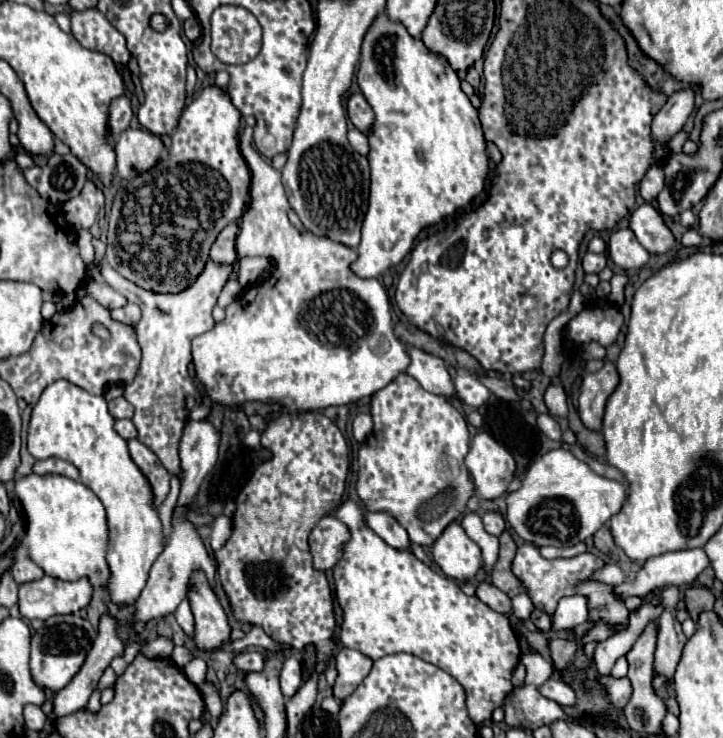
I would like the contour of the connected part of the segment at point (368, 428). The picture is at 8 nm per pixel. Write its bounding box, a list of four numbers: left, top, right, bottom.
[352,413,372,443]

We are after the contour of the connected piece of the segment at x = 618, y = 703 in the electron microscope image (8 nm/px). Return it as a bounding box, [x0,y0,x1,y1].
[602,675,632,709]

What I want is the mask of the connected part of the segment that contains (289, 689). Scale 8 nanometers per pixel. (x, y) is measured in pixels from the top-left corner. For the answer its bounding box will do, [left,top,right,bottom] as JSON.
[280,657,302,697]

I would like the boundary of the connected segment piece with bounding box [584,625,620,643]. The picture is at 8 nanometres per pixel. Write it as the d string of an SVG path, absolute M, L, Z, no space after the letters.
M596 625L586 637L584 637L584 641L588 643L590 639L596 639L596 641L604 641L604 639L608 639L608 637L612 637L614 633L618 633L620 631L620 627L608 627L608 625Z

